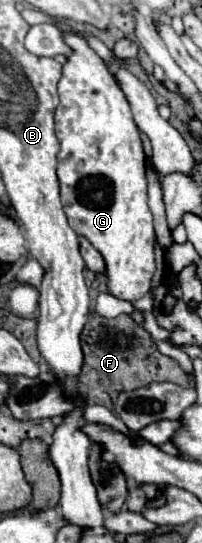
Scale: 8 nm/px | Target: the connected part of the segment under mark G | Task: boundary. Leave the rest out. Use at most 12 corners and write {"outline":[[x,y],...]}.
{"outline":[[86,40],[58,84],[68,224],[136,302],[156,272],[144,148]]}

